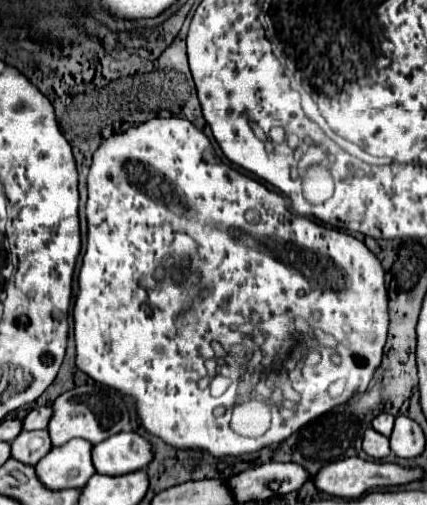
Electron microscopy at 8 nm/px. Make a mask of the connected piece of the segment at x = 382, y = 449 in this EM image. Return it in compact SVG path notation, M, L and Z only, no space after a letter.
M369 427L363 437L363 451L373 459L385 459L389 455L389 437Z

